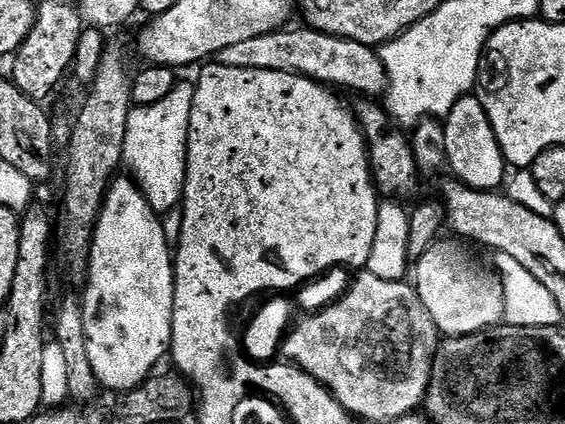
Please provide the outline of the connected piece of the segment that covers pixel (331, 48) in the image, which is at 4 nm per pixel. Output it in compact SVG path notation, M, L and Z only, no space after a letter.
M307 26L292 27L270 34L258 34L258 38L226 46L226 50L219 54L219 63L246 70L278 70L295 76L308 76L325 86L361 92L359 95L364 98L380 98L387 93L388 75L380 61L379 51L373 45L331 36Z

